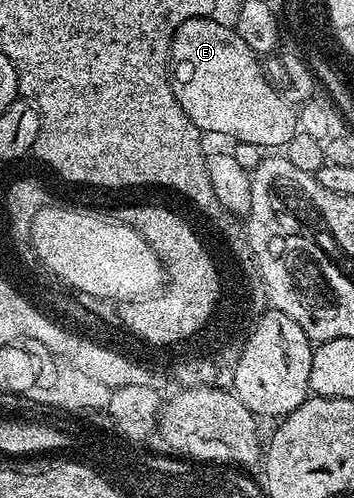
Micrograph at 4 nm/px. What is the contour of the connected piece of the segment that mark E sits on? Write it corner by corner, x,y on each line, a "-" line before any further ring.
217,17
193,18
184,20
176,28
170,45
170,87
188,120
196,128
210,134
223,134
226,138
235,138
246,146
278,146
285,148
292,136
299,134
299,115
295,107
286,103
265,78
263,63
259,55
252,53
248,44
238,35
237,29
217,22

